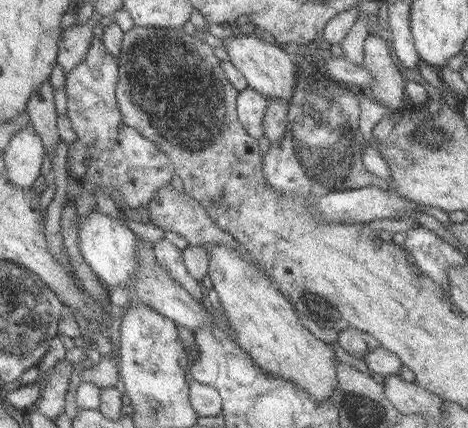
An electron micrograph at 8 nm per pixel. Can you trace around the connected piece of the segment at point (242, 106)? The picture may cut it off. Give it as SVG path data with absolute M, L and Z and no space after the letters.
M245 88L238 92L236 113L238 121L245 131L255 139L264 135L264 118L268 106L268 98L253 88Z

